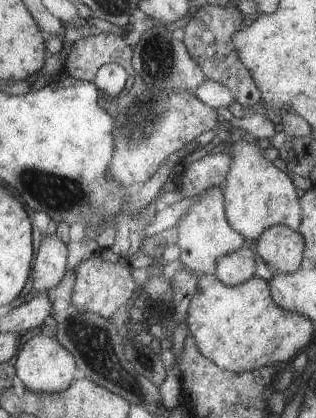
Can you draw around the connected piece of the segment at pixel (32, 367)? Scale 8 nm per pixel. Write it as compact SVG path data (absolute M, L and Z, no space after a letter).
M36 335L23 344L17 355L16 374L26 388L39 393L59 393L72 386L80 376L76 357L58 338Z

